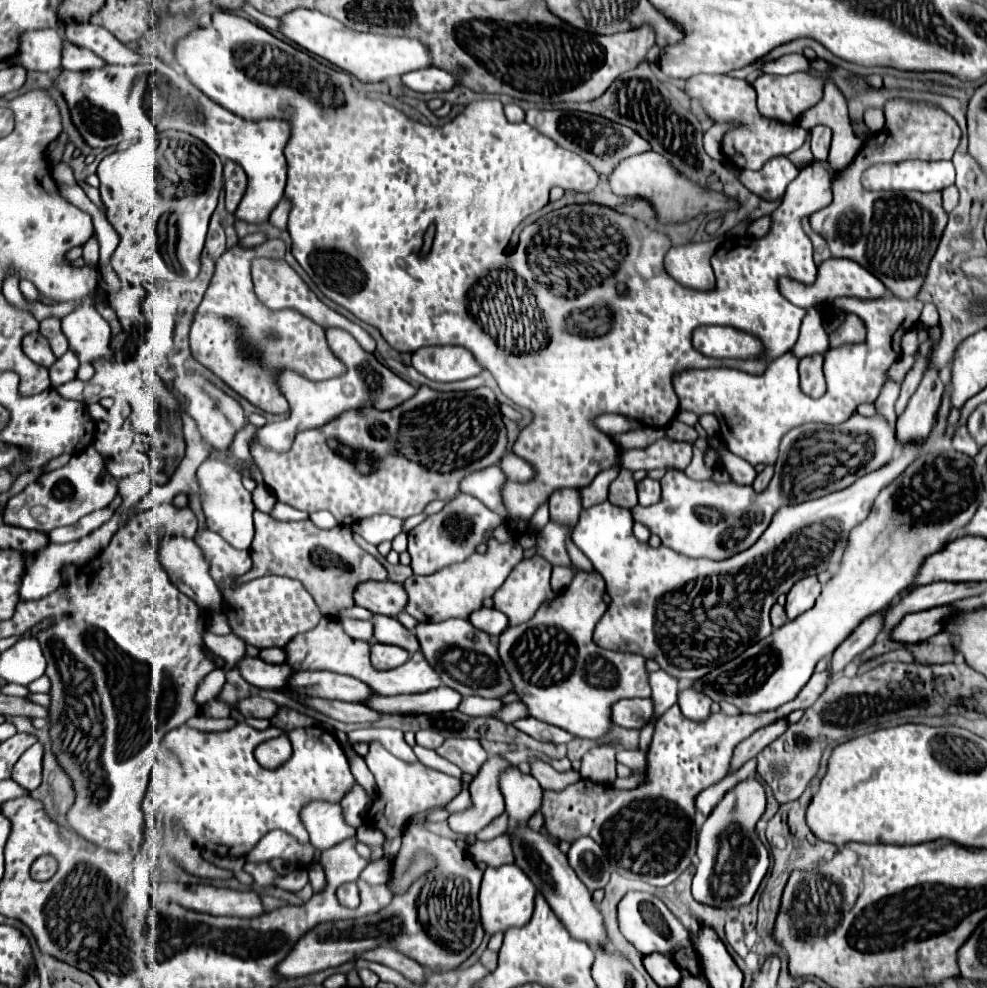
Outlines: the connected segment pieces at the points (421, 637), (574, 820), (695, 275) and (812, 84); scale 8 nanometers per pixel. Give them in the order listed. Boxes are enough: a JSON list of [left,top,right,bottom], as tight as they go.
[[416,618,514,698],[542,672,828,886],[666,242,716,290],[752,72,824,122]]

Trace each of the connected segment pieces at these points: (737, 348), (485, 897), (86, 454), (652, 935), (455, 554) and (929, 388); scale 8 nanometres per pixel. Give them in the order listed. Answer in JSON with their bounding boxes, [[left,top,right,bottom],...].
[[694,326,766,359],[480,864,536,934],[4,446,118,532],[618,892,690,956],[408,494,502,574],[896,368,944,446]]

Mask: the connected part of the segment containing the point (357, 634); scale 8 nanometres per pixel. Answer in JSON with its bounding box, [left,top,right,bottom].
[338,618,372,640]

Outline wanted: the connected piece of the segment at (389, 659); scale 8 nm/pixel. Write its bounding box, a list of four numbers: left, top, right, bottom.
[372,644,410,670]

